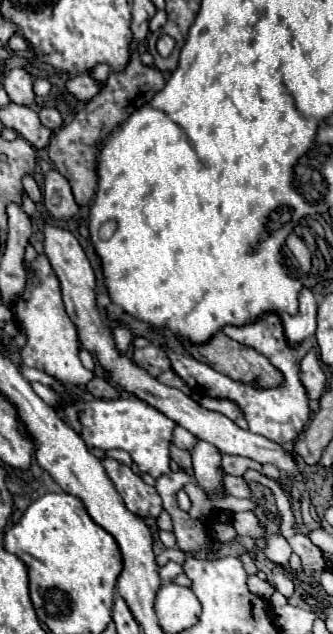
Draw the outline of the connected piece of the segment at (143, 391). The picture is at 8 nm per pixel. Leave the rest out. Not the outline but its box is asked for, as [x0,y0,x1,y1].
[45,225,301,479]

